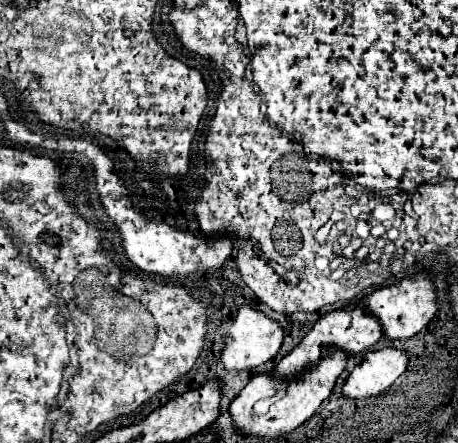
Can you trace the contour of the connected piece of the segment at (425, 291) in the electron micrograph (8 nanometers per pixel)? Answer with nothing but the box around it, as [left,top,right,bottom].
[360,274,438,340]

